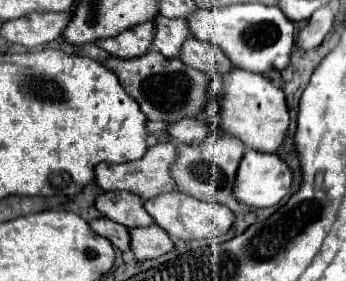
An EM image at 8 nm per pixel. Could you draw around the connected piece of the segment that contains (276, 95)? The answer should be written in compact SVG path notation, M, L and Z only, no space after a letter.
M236 69L234 73L222 77L220 89L216 89L216 83L212 83L210 95L222 97L222 105L212 101L206 109L206 115L214 127L222 125L222 131L238 137L248 149L278 153L290 125L290 113L286 107L284 91L276 87L266 75L248 73L246 69Z

